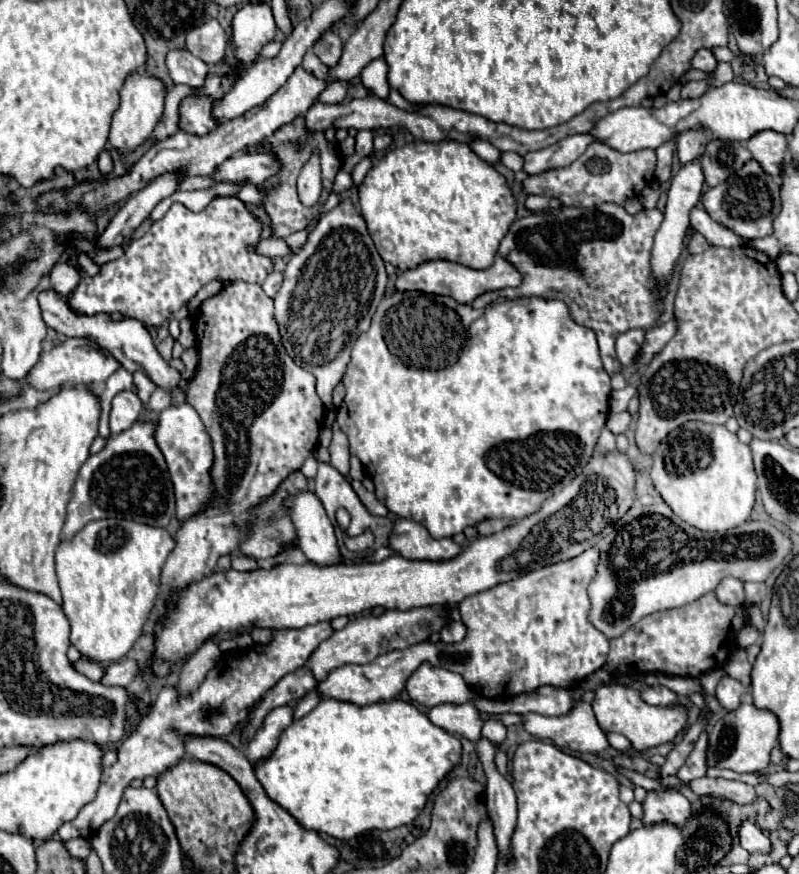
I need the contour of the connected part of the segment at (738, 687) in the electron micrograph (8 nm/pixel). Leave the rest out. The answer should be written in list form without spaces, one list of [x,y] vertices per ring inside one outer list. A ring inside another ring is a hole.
[[[725,675],[715,691],[715,697],[719,699],[719,703],[727,709],[727,711],[735,711],[739,707],[739,699],[741,695],[747,693],[747,687],[743,687],[739,681],[731,679],[729,675]]]

